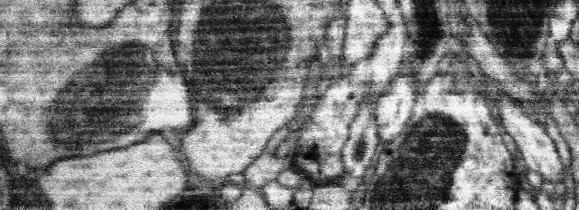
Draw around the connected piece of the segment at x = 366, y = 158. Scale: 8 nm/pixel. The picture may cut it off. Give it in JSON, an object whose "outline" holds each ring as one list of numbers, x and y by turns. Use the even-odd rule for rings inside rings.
{"outline":[[362,102,354,123,350,123,350,136,341,149,340,159,348,175,362,178,366,169,373,167,372,159,382,145,377,130,375,104]]}

